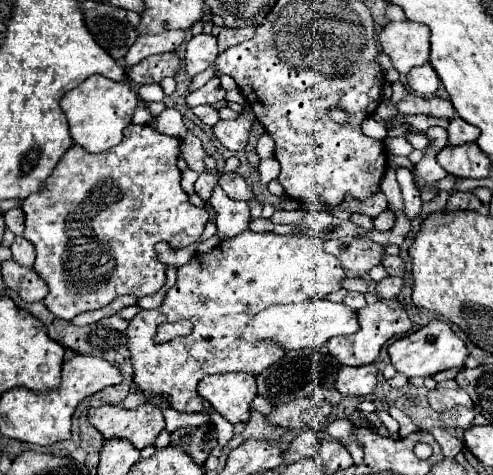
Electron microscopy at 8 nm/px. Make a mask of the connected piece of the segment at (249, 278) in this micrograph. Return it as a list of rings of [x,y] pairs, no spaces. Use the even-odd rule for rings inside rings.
[[[242,232],[230,240],[220,242],[212,252],[208,254],[194,254],[192,260],[178,268],[178,278],[176,284],[168,290],[164,302],[148,312],[138,312],[130,320],[128,328],[128,348],[132,354],[132,364],[134,364],[134,384],[136,390],[142,392],[148,400],[166,396],[170,402],[170,408],[182,414],[198,414],[198,412],[208,412],[210,402],[198,396],[196,386],[206,375],[227,374],[233,372],[250,372],[250,374],[260,374],[266,370],[270,364],[280,360],[284,356],[284,350],[272,342],[248,342],[244,340],[244,334],[250,328],[250,320],[266,310],[272,304],[290,304],[300,300],[302,290],[300,288],[316,288],[318,286],[318,272],[324,270],[324,294],[330,294],[340,288],[342,278],[346,276],[342,270],[342,264],[336,256],[326,254],[322,250],[322,240],[310,238],[310,236],[276,236],[272,232],[256,234],[256,232]],[[178,320],[190,320],[194,324],[194,330],[190,336],[184,338],[174,338],[166,344],[156,344],[154,334],[156,328],[164,322],[178,322]]]

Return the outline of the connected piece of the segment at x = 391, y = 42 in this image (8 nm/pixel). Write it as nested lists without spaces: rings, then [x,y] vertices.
[[[408,20],[390,22],[378,32],[378,44],[400,74],[428,64],[430,30],[424,24],[412,24]]]

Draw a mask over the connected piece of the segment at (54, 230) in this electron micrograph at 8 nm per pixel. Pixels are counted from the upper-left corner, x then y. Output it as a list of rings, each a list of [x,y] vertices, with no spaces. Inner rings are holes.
[[[130,124],[124,128],[122,142],[102,154],[90,154],[72,144],[60,158],[48,184],[28,196],[28,200],[22,200],[26,214],[24,238],[36,246],[34,270],[48,284],[50,292],[44,304],[54,316],[72,320],[82,312],[100,310],[124,294],[136,298],[156,294],[166,284],[166,264],[158,262],[154,246],[168,242],[172,250],[180,250],[200,238],[208,222],[208,212],[190,204],[188,194],[180,186],[180,170],[176,166],[178,148],[178,138],[160,134],[150,126]]]

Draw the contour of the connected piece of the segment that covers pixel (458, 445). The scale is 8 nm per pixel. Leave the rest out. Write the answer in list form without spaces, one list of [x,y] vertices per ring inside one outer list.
[[[432,428],[430,432],[436,438],[436,442],[440,444],[440,448],[442,448],[446,458],[454,458],[464,448],[464,444],[456,436],[452,436],[448,430],[444,430],[444,428]]]

